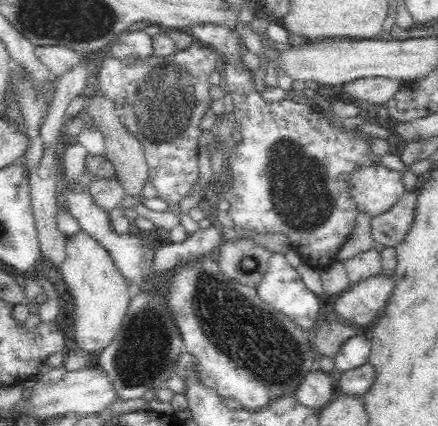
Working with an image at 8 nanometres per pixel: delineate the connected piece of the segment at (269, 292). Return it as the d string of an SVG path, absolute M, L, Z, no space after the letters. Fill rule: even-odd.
M274 253L269 258L267 270L256 288L262 301L270 304L276 311L282 312L304 331L311 333L314 330L314 324L317 322L320 312L320 298L308 290L301 280L300 274L288 262L284 253Z

